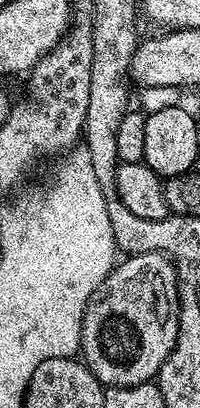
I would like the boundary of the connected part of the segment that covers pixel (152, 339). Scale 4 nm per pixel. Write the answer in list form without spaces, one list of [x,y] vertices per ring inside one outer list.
[[[134,253],[125,256],[109,273],[108,278],[99,285],[96,293],[88,300],[88,306],[84,312],[84,322],[82,323],[82,335],[80,336],[80,347],[82,350],[82,360],[88,366],[95,377],[100,380],[100,384],[105,387],[117,385],[118,387],[130,387],[131,385],[141,385],[143,381],[152,381],[159,374],[162,363],[170,355],[170,351],[176,345],[178,331],[180,330],[180,284],[176,282],[176,265],[172,258],[163,253]]]

